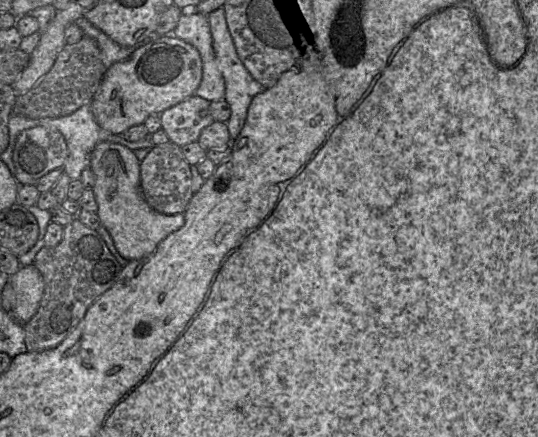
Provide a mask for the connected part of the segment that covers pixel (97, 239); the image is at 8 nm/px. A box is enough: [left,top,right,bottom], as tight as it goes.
[23,218,123,352]

